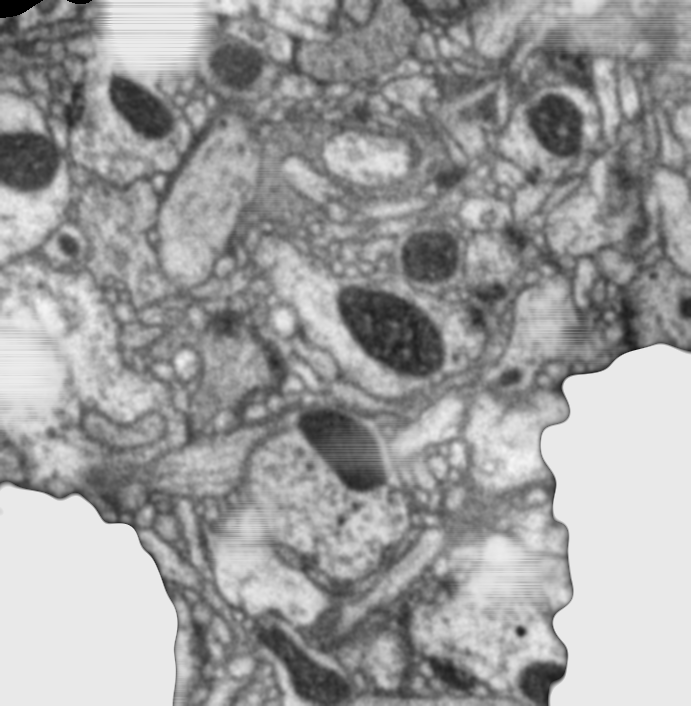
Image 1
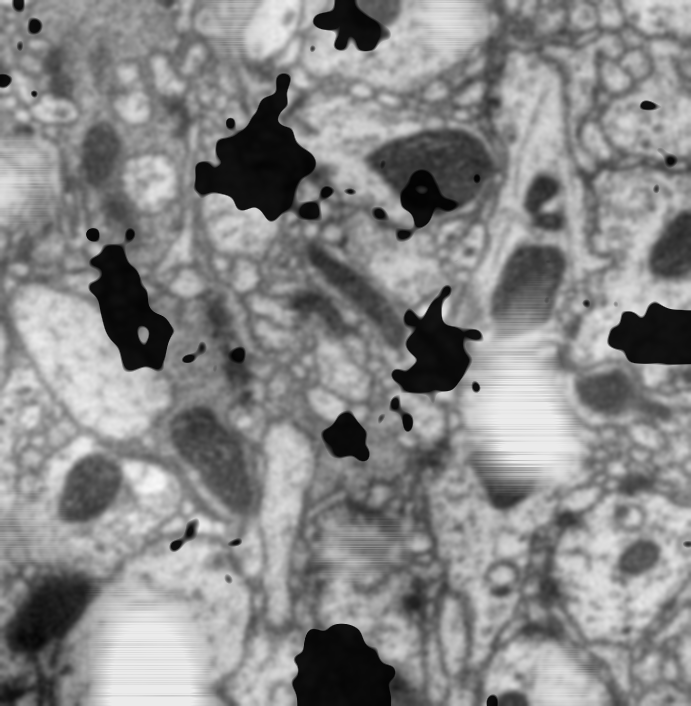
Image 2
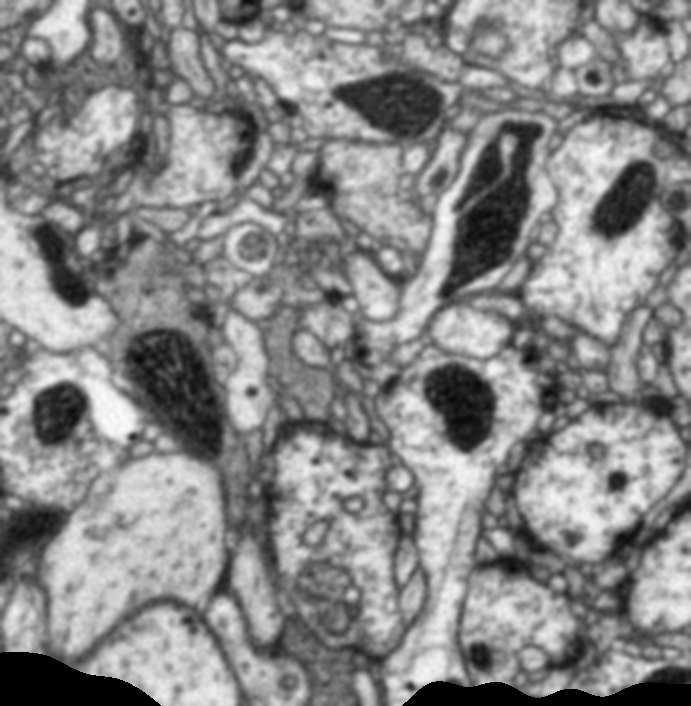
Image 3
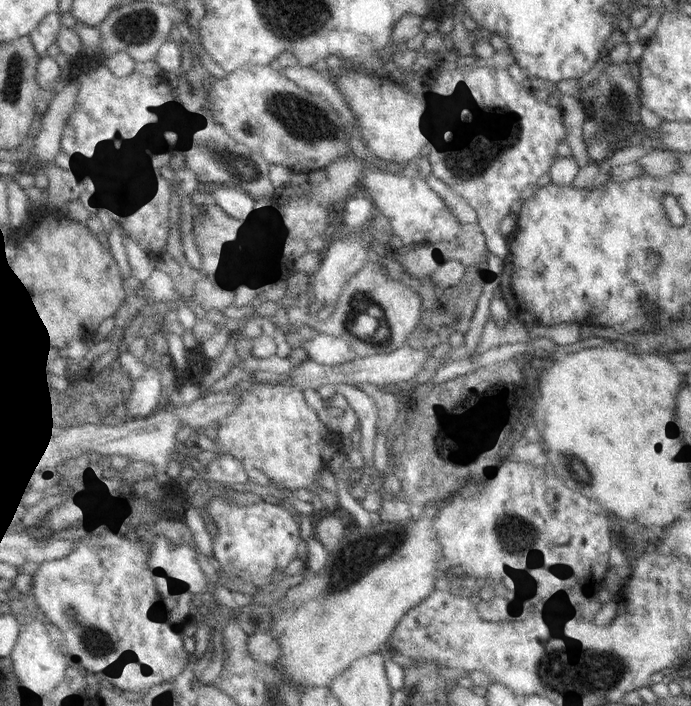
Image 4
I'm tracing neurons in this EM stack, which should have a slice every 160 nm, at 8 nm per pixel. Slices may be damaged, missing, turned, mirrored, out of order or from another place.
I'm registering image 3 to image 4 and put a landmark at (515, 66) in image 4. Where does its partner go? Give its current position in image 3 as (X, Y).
(525, 441)

